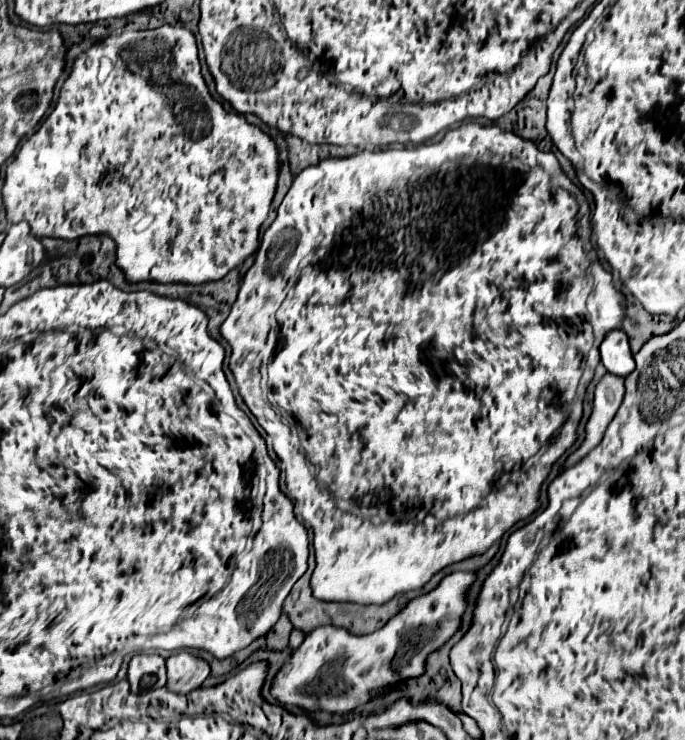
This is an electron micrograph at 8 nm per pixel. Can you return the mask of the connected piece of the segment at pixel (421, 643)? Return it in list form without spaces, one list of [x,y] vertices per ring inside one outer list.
[[[450,573],[446,575],[436,589],[430,593],[418,595],[412,599],[400,613],[396,613],[382,629],[370,635],[352,635],[342,627],[316,627],[314,633],[308,633],[304,643],[292,651],[290,661],[276,675],[276,685],[272,695],[280,705],[290,707],[298,705],[306,711],[330,711],[330,713],[348,713],[362,701],[370,697],[376,687],[394,685],[408,677],[418,677],[424,673],[424,659],[428,653],[444,645],[460,625],[460,617],[464,613],[464,593],[474,581],[474,573]]]

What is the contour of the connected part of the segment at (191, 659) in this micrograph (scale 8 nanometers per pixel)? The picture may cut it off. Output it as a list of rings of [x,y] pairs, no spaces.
[[[185,650],[177,651],[172,657],[168,657],[166,669],[168,669],[166,687],[178,693],[188,693],[200,687],[211,672],[207,662],[196,664],[196,657]]]

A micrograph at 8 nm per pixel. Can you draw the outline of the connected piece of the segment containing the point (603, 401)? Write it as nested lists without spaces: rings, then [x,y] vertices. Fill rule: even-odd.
[[[606,373],[594,391],[592,415],[586,423],[586,437],[584,437],[582,445],[574,453],[568,455],[568,459],[564,461],[564,469],[576,465],[584,455],[588,455],[602,441],[602,435],[604,435],[608,423],[612,421],[612,417],[616,415],[616,411],[622,403],[622,397],[624,397],[624,379],[616,377],[612,373]]]

